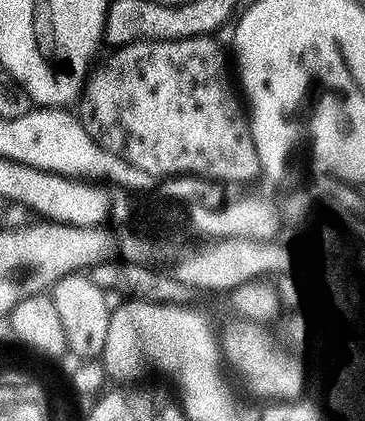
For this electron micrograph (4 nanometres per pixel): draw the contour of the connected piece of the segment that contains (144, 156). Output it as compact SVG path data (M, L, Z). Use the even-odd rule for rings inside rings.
M208 36L160 42L144 40L118 47L108 56L107 63L94 71L86 85L81 117L87 131L109 152L156 176L198 176L216 183L251 182L260 177L251 123L237 93L232 71L231 74L227 71L229 54L215 41Z

